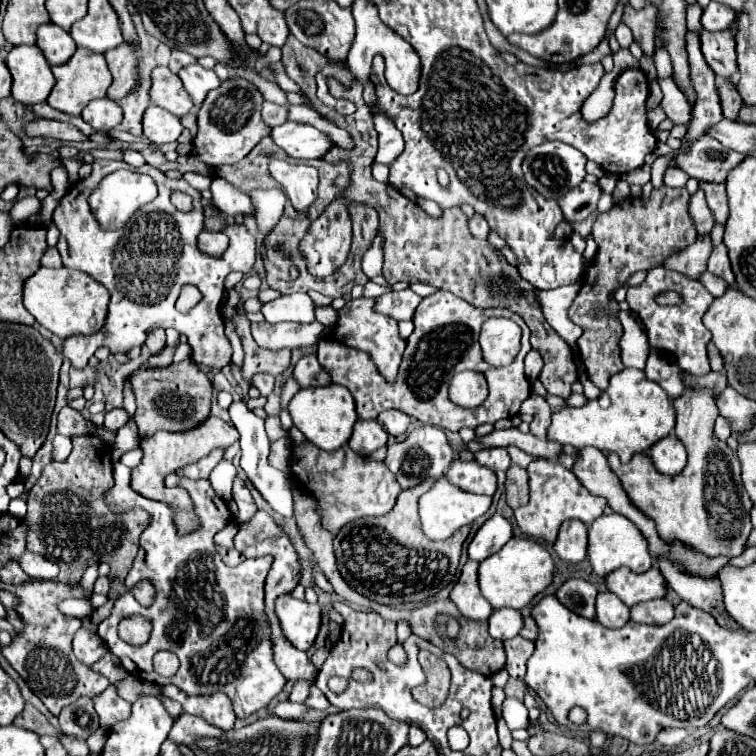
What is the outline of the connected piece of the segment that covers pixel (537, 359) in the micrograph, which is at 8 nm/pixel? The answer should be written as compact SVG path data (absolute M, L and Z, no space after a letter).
M530 350L530 354L532 354L532 356L528 356L528 358L524 360L524 364L526 364L526 376L528 376L530 380L536 380L536 378L540 376L540 370L542 370L544 362L542 362L542 356L540 356L538 350Z

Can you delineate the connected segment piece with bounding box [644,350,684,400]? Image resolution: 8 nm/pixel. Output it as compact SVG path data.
M656 350L650 352L648 360L646 360L646 378L648 380L654 380L656 384L660 384L666 394L670 396L670 400L676 400L682 392L684 392L684 384L682 384L682 370L680 366L676 366L674 362L666 362L666 358L662 354L658 354Z

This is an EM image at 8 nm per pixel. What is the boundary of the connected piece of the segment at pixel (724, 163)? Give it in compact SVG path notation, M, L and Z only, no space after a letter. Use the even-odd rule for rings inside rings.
M700 138L692 144L690 154L678 158L678 168L690 174L696 180L706 182L724 182L746 156L724 148L716 138Z

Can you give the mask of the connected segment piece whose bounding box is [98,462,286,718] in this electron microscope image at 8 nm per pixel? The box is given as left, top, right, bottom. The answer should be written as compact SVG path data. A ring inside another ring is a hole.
M122 462L114 464L114 486L104 494L110 512L126 514L140 508L150 514L150 524L140 534L138 556L124 580L128 590L118 596L112 614L100 622L98 634L132 676L158 686L174 684L190 696L224 692L234 704L236 718L248 718L256 710L266 708L286 684L272 660L270 626L264 614L264 580L272 556L254 558L236 568L226 566L216 552L214 534L230 524L232 512L226 502L216 496L210 480L188 480L170 474L166 486L182 486L188 490L194 502L194 514L200 522L198 530L180 536L174 524L174 510L166 502L148 500L134 492L130 488L130 468ZM142 580L150 580L156 590L152 606L142 606L132 594L132 588ZM132 614L140 614L152 622L150 638L142 646L132 646L118 636L118 622ZM158 650L172 650L180 658L180 670L176 676L160 680L154 672L152 656Z

